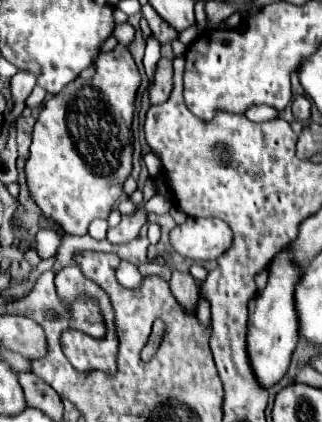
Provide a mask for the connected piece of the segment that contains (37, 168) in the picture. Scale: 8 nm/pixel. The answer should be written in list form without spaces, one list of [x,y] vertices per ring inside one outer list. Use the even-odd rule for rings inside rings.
[[[117,46],[113,52],[99,54],[97,60],[79,74],[77,80],[67,84],[59,94],[51,96],[33,128],[33,142],[31,152],[25,162],[27,186],[33,202],[39,206],[41,214],[57,222],[69,234],[87,234],[87,226],[95,218],[107,218],[116,200],[123,192],[123,182],[131,174],[131,158],[133,158],[133,144],[131,144],[131,130],[133,113],[135,110],[135,96],[141,86],[141,76],[137,64],[125,46]]]

